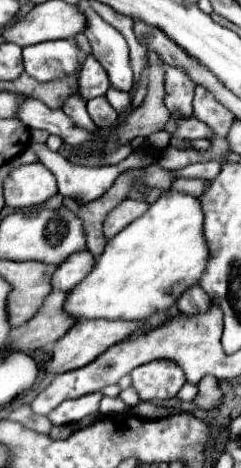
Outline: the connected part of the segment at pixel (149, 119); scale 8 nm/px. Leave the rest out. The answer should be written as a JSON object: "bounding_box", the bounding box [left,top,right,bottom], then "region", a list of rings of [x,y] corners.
{"bounding_box":[117,52,171,142],"region":[[[149,52],[149,90],[141,104],[141,108],[133,110],[125,116],[125,124],[117,128],[119,142],[129,142],[129,138],[143,136],[147,138],[153,132],[159,132],[165,128],[167,120],[171,118],[169,110],[163,106],[163,74],[165,64],[159,62],[159,56],[155,52]]]}

